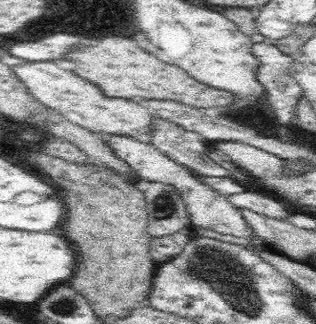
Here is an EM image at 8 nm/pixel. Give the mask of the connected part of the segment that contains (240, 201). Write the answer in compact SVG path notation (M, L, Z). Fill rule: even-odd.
M233 191L232 194L225 195L228 201L230 201L235 207L246 207L250 210L262 213L269 217L277 219L286 218L290 210L283 207L280 201L275 197L269 197L268 195L251 192L251 191Z

